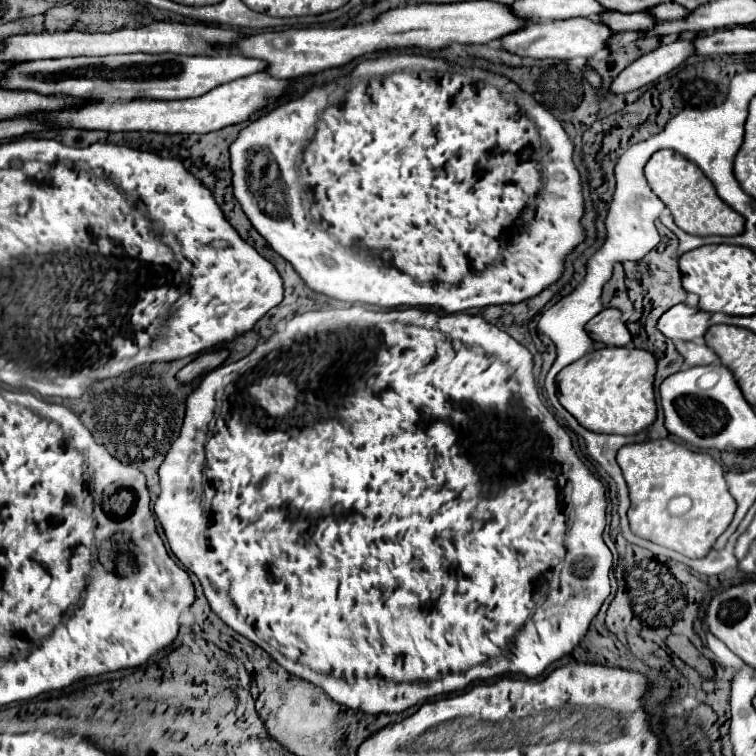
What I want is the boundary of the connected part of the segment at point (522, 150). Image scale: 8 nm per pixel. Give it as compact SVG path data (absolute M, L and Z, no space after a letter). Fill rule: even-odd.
M383 52L379 58L359 62L349 74L333 82L309 86L301 96L273 106L263 116L247 124L231 144L231 182L235 198L241 202L243 212L257 232L293 266L299 278L313 292L343 302L363 302L381 308L421 306L441 308L445 312L517 304L555 284L565 270L567 254L571 254L587 238L581 224L585 214L581 174L573 164L575 146L563 126L543 106L539 106L531 94L521 90L507 76L459 65L426 53ZM529 114L539 114L539 124L547 124L547 128L537 126ZM299 154L303 154L303 160L299 170L295 170L293 162Z

